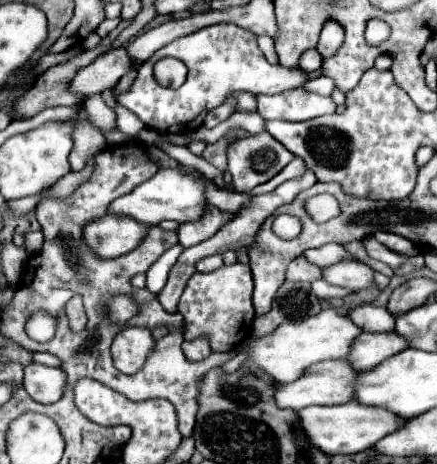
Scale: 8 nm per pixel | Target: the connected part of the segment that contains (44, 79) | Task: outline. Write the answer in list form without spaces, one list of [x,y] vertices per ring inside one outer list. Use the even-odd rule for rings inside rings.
[[[120,21],[120,25],[118,25],[114,31],[110,31],[110,33],[106,35],[106,39],[102,39],[102,43],[100,43],[96,49],[84,51],[84,53],[80,53],[78,57],[70,59],[68,63],[62,63],[62,65],[50,67],[44,75],[40,75],[40,79],[36,81],[36,85],[34,85],[34,87],[32,87],[32,89],[30,89],[30,91],[28,91],[28,93],[26,93],[18,103],[16,103],[16,111],[28,119],[28,117],[38,115],[38,113],[40,113],[42,109],[46,109],[46,107],[56,107],[56,105],[78,105],[78,103],[82,101],[82,95],[76,95],[76,93],[70,91],[70,81],[74,79],[74,75],[78,73],[78,69],[90,65],[92,59],[96,59],[96,57],[100,57],[102,53],[106,53],[106,51],[110,49],[112,41],[114,41],[114,39],[120,35],[120,31],[124,31],[130,23],[132,23],[132,21]]]

